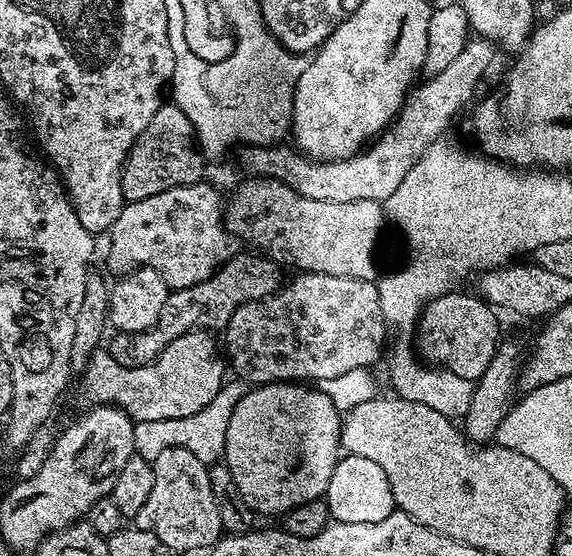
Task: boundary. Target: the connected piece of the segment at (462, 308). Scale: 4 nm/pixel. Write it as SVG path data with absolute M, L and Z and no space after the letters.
M463 290L446 292L441 298L423 306L417 325L418 351L427 355L425 360L428 365L449 370L457 374L457 378L472 382L479 380L489 362L493 362L493 354L501 343L499 320L495 315L496 309L478 295L466 296Z

